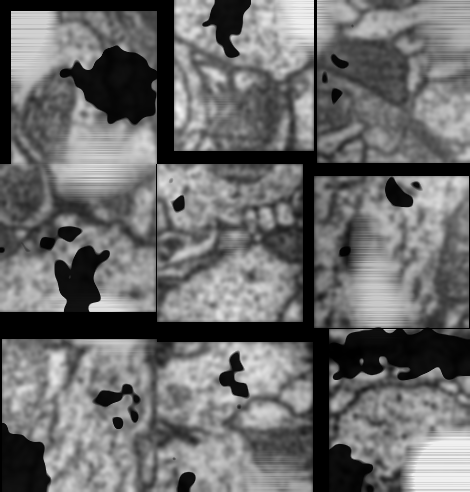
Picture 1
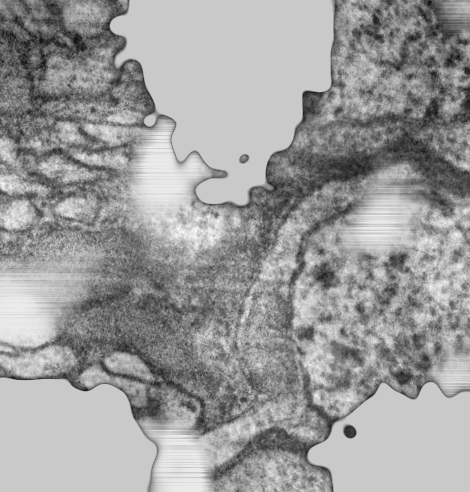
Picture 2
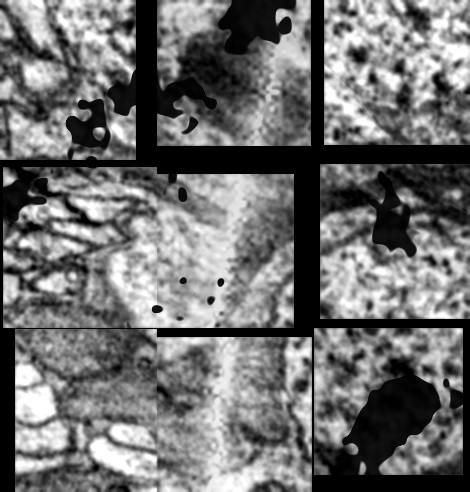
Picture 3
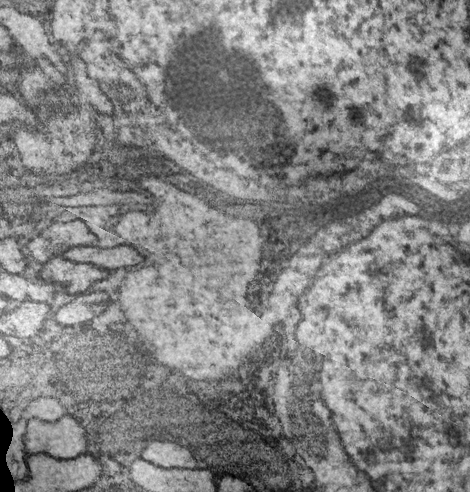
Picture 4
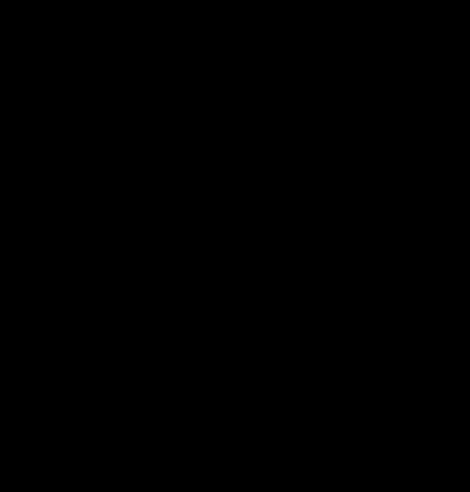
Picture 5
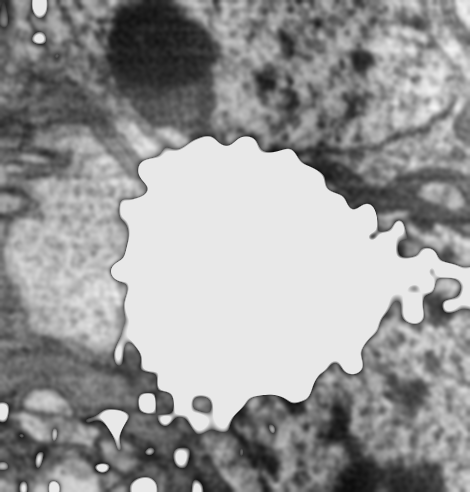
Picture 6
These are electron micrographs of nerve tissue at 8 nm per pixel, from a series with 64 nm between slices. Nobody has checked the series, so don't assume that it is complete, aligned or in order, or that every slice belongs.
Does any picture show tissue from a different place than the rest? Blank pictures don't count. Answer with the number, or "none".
1

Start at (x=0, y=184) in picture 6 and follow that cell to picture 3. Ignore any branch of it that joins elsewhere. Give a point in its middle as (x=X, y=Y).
(x=97, y=211)

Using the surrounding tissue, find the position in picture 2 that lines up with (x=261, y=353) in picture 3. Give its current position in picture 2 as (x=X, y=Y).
(x=269, y=301)

